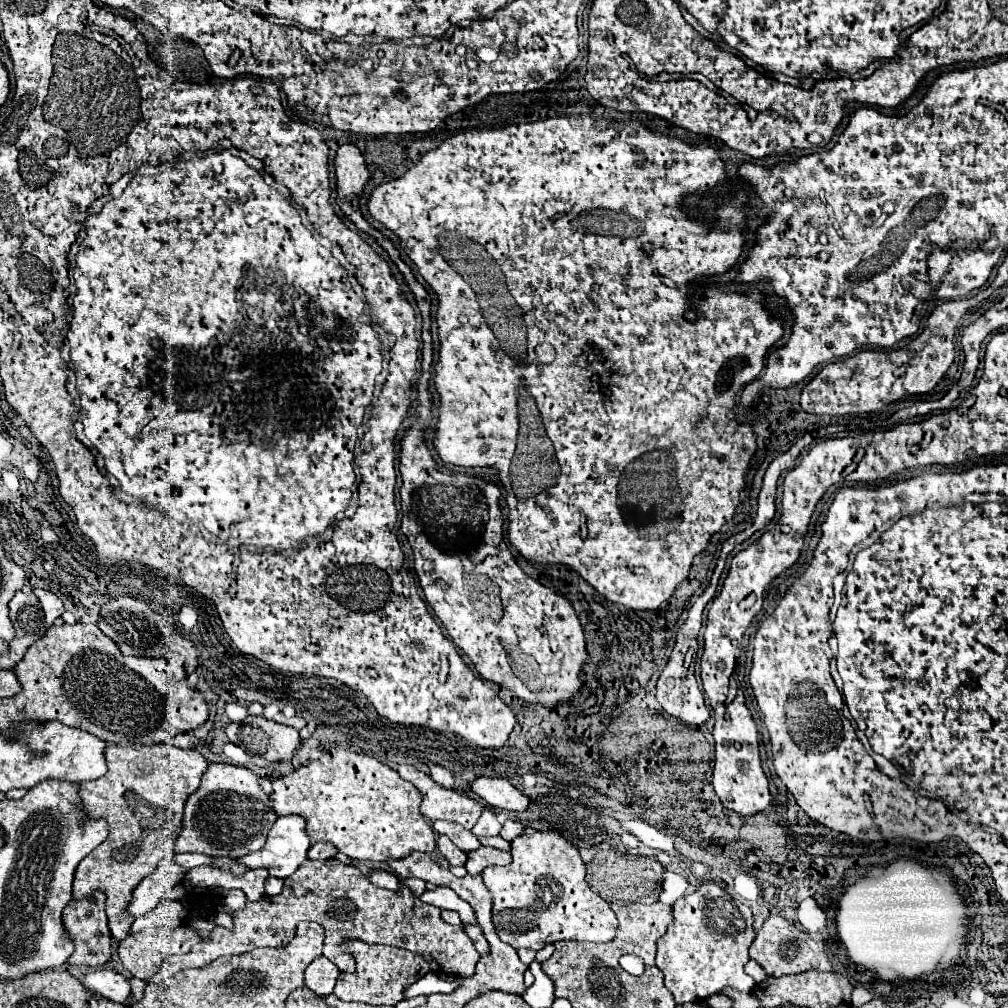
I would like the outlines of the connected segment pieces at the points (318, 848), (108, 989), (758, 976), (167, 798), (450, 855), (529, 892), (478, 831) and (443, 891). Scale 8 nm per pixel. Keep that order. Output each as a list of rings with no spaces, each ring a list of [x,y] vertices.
[[[320,841],[320,843],[314,843],[310,849],[308,849],[308,859],[312,861],[328,861],[332,857],[336,857],[336,847],[332,847],[332,843],[326,843],[326,841]]]
[[[102,967],[102,969],[90,971],[80,981],[88,991],[92,991],[100,997],[106,997],[110,1001],[116,1001],[116,1003],[124,1003],[130,997],[128,981],[120,973],[116,973],[114,969]]]
[[[752,959],[746,963],[746,973],[748,973],[756,983],[760,983],[762,979],[766,979],[766,977],[768,977],[768,975],[764,973],[764,969],[762,969],[756,961],[752,961]]]
[[[158,743],[158,745],[142,745],[138,749],[134,747],[122,747],[122,745],[108,745],[104,751],[108,773],[102,775],[96,781],[78,783],[78,795],[80,795],[80,809],[86,813],[86,819],[106,819],[108,823],[108,837],[104,843],[100,843],[92,853],[86,855],[86,859],[80,861],[74,875],[74,899],[82,899],[90,895],[92,891],[104,891],[106,893],[106,909],[108,909],[108,921],[112,937],[118,941],[126,939],[130,925],[134,919],[126,915],[126,905],[132,899],[132,891],[138,887],[138,883],[148,877],[158,861],[162,859],[162,843],[172,845],[178,837],[178,831],[182,829],[182,807],[190,793],[198,789],[200,777],[208,767],[208,761],[196,751],[196,749],[180,749],[170,743]]]
[[[440,835],[438,841],[436,841],[436,845],[438,845],[440,853],[448,859],[450,865],[464,865],[466,863],[466,853],[460,851],[446,835]]]
[[[534,831],[522,833],[512,841],[512,863],[504,867],[486,867],[482,871],[484,885],[492,893],[492,923],[498,937],[512,945],[514,949],[542,949],[548,943],[572,939],[572,941],[594,941],[594,943],[608,943],[614,939],[618,929],[618,919],[598,893],[594,893],[586,881],[586,867],[580,859],[580,853],[574,845],[570,845],[562,835],[556,831]]]
[[[484,809],[484,813],[480,815],[478,823],[472,827],[472,833],[476,837],[482,837],[482,835],[498,835],[502,829],[502,825],[498,823],[496,815],[492,809]]]
[[[436,887],[434,891],[424,891],[420,895],[420,899],[426,901],[426,903],[436,905],[438,909],[452,909],[452,911],[456,911],[460,915],[460,919],[462,919],[462,925],[476,925],[476,915],[474,915],[472,907],[464,899],[460,899],[448,887]]]

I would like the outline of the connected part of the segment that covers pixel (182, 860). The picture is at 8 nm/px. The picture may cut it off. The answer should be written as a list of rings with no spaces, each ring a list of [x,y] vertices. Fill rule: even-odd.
[[[183,853],[176,854],[174,857],[175,863],[185,869],[191,869],[196,865],[210,865],[213,866],[212,857],[206,857],[203,854],[197,853]]]

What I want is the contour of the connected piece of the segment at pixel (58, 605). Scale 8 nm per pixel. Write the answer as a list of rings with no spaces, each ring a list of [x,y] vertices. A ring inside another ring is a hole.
[[[34,589],[34,595],[38,597],[42,611],[44,611],[44,619],[46,625],[50,627],[62,613],[64,613],[64,603],[60,601],[60,597],[56,597],[52,591],[44,591],[44,589]]]

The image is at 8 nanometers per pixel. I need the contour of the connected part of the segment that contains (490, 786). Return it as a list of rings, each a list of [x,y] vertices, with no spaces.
[[[478,777],[470,783],[470,791],[484,803],[506,811],[524,811],[530,803],[530,799],[512,787],[506,779]]]

